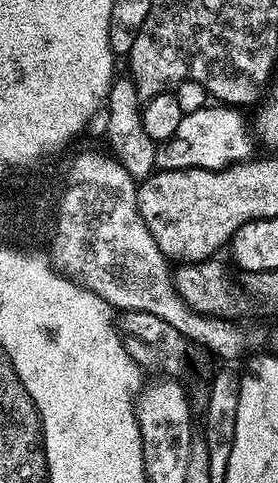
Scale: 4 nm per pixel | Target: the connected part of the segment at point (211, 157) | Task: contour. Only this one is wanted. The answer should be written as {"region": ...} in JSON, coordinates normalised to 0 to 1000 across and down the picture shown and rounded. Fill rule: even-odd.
{"region":[[[741,217],[723,228],[673,234],[633,280],[568,298],[561,342],[572,354],[673,350],[806,350],[820,340],[885,331],[903,304],[903,280],[849,224],[813,217]]]}

